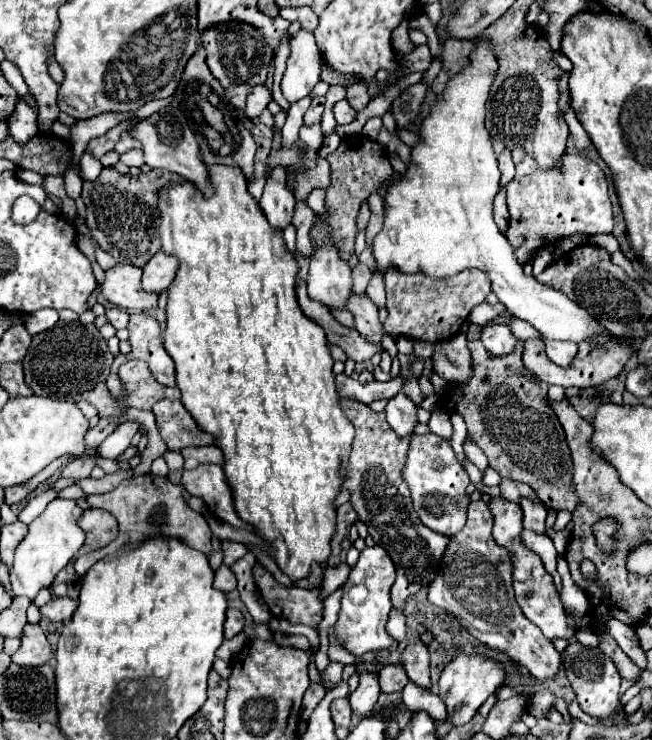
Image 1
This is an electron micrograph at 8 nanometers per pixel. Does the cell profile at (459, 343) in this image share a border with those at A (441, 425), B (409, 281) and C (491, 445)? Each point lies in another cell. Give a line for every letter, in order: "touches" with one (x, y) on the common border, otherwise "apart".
A: apart
B: touches (445, 339)
C: touches (470, 366)

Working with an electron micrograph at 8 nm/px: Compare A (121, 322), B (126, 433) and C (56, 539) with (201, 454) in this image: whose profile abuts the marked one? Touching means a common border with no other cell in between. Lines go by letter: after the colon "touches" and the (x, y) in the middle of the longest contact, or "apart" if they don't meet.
A: apart
B: apart
C: apart

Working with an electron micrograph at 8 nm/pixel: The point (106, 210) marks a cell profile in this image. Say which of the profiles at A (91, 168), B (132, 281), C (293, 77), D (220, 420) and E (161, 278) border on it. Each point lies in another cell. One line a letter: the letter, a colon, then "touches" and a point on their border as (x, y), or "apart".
A: touches (95, 178)
B: touches (130, 264)
C: apart
D: touches (159, 211)
E: touches (150, 257)

